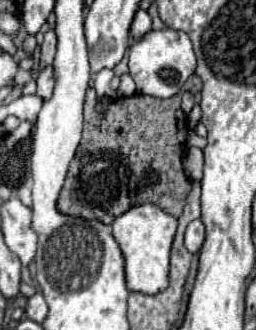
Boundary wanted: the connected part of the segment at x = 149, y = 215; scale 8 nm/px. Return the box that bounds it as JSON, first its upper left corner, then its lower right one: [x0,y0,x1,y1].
[113,204,177,294]

